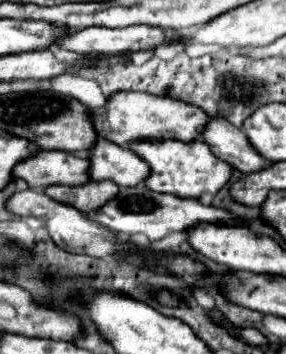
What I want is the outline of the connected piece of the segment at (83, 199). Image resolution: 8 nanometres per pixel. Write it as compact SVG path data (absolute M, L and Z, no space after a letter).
M103 180L103 182L87 182L83 186L49 186L45 192L49 198L57 200L57 202L65 202L75 206L77 210L89 214L89 212L97 212L97 208L101 208L101 204L107 204L109 200L113 200L113 196L117 194L117 184Z

